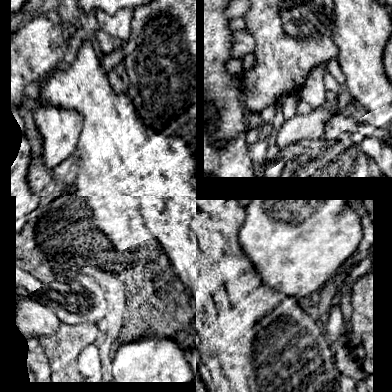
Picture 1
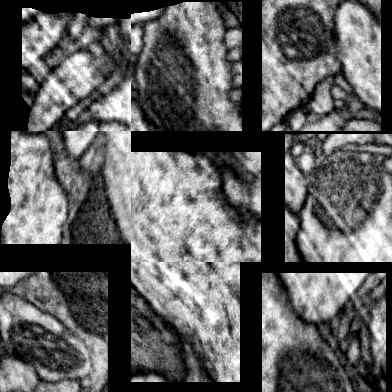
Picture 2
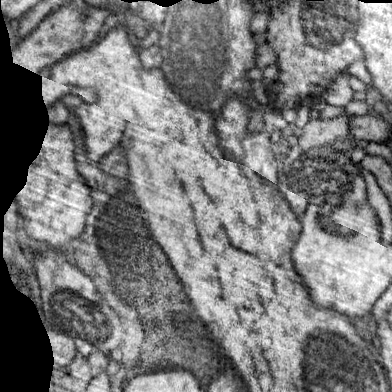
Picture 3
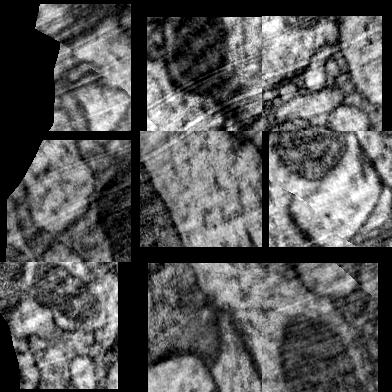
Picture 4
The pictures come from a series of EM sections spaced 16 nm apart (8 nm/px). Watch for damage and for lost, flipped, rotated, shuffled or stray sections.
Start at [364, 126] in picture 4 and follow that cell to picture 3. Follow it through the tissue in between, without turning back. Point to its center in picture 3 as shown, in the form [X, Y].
[369, 129]

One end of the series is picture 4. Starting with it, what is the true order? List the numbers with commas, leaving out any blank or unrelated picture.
4, 2, 1, 3

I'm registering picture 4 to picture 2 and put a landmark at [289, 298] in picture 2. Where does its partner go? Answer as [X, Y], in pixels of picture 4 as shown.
[297, 274]

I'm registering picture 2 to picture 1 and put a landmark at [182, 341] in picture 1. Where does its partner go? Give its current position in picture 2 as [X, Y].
[169, 376]

